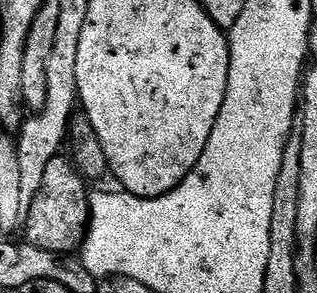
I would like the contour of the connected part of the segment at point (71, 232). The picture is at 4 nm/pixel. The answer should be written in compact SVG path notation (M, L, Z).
M59 153L48 161L48 169L44 169L44 181L40 181L40 189L32 201L32 205L24 211L25 238L40 249L52 249L74 253L81 248L86 229L90 225L90 196L86 191L87 180L74 167L73 159Z

